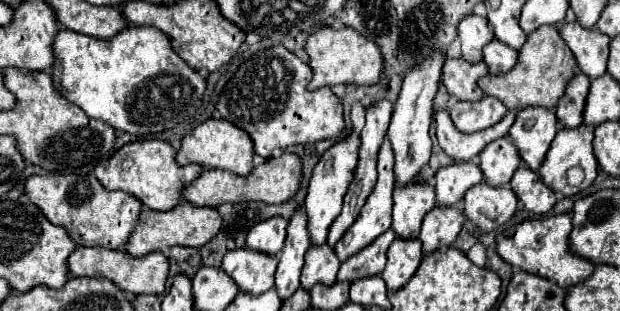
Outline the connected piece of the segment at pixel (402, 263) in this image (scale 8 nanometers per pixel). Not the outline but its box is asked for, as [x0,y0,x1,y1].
[382,237,422,289]

